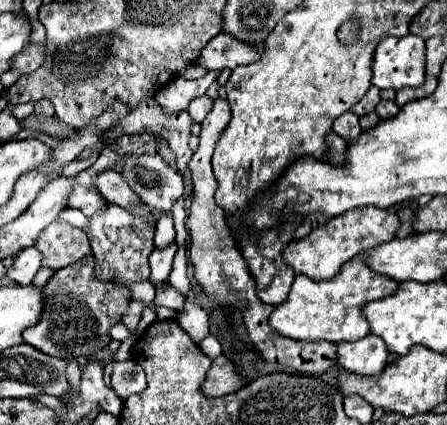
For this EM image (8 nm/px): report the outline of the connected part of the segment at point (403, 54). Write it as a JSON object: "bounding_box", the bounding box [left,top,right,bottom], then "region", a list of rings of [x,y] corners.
{"bounding_box":[373,36,425,90],"region":[[[419,36],[383,38],[375,50],[373,86],[401,90],[425,82],[425,40]]]}

